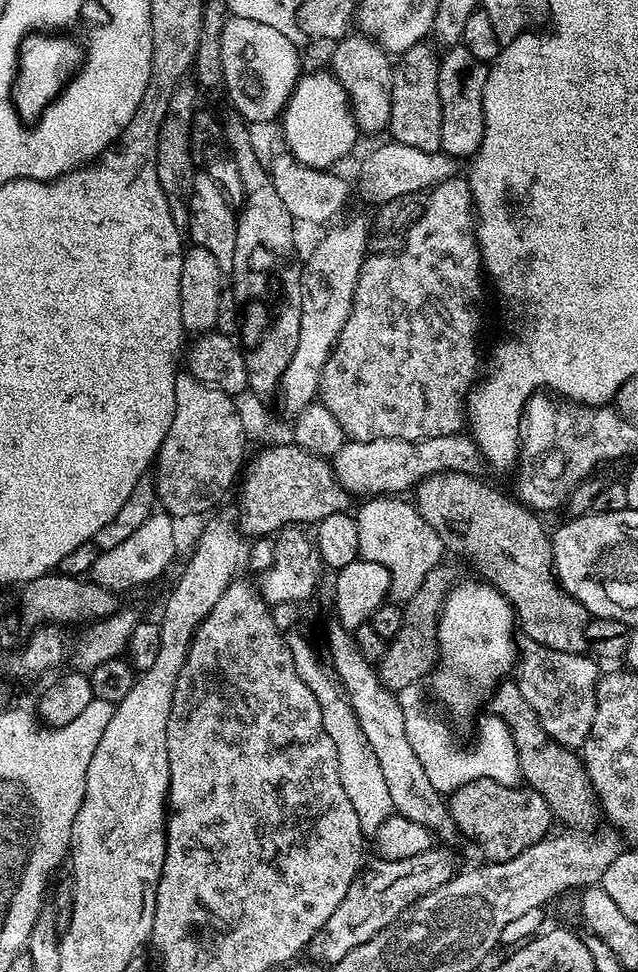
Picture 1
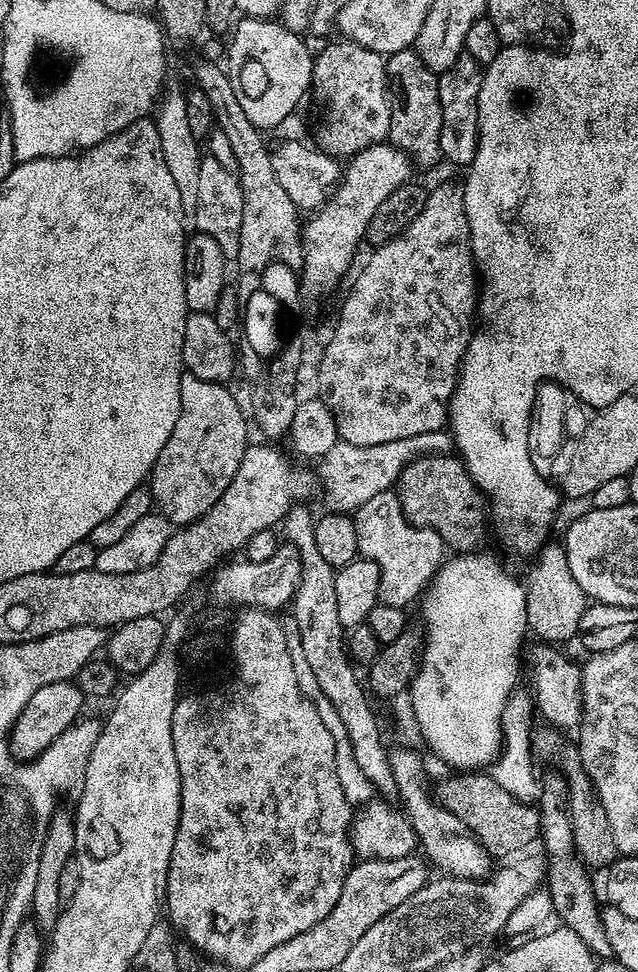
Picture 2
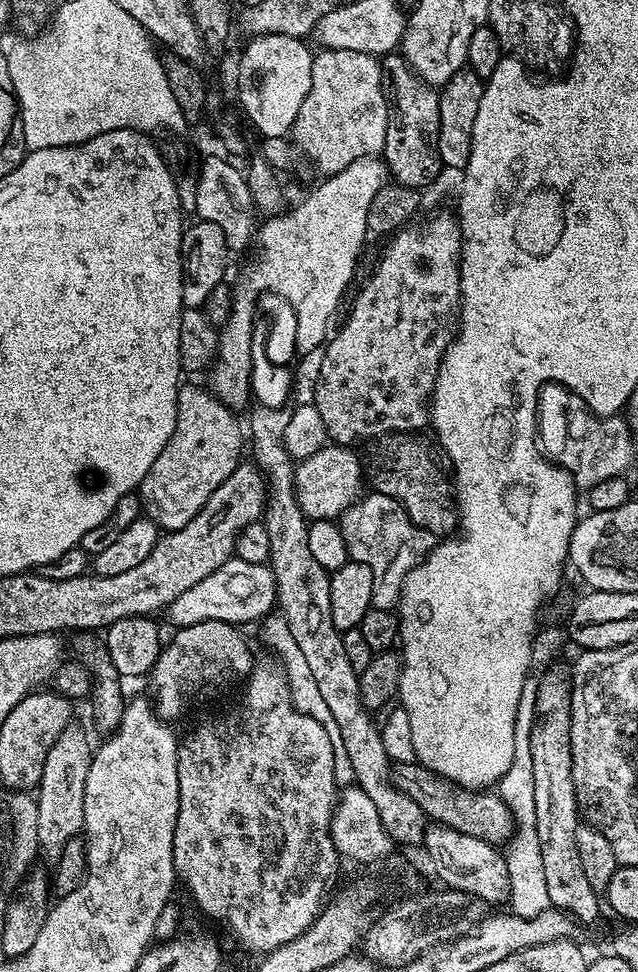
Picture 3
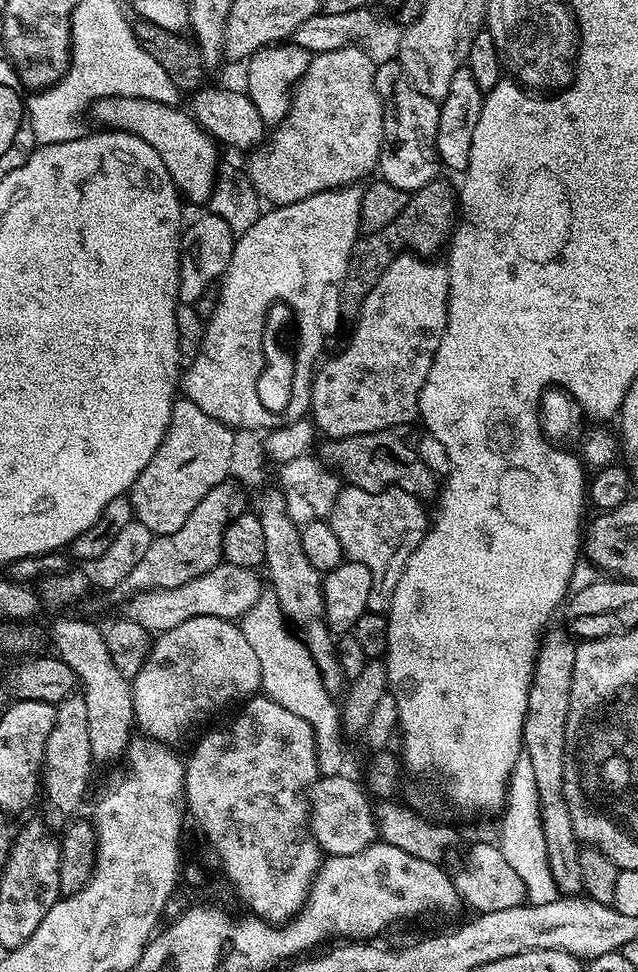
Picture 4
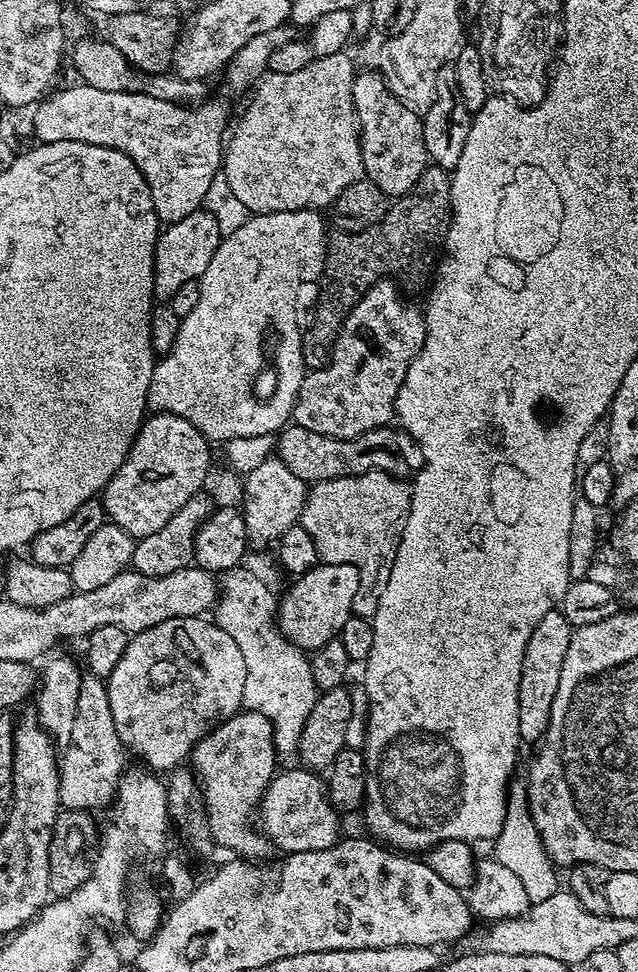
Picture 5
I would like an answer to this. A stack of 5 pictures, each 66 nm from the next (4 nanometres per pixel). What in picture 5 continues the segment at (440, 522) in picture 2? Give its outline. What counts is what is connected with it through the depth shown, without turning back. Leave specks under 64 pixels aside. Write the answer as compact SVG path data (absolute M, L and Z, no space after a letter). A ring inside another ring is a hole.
M288 426L278 436L278 459L292 472L297 472L305 482L333 480L367 472L395 473L395 452L399 450L400 444L392 430L388 426L375 428L347 440L330 438L326 434L314 434L314 430L306 430L299 426Z

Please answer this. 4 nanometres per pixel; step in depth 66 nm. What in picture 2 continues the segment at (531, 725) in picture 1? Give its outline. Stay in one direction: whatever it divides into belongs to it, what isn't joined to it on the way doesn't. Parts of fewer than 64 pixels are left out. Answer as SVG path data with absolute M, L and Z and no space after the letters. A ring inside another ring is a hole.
M551 726L533 727L532 729L532 755L541 765L551 766L559 770L564 779L568 781L568 809L572 819L572 833L574 834L574 846L581 860L589 869L606 870L618 859L618 853L614 846L614 834L610 830L610 822L606 818L606 810L602 802L596 796L596 788L590 782L582 766L579 747L567 740L563 731Z

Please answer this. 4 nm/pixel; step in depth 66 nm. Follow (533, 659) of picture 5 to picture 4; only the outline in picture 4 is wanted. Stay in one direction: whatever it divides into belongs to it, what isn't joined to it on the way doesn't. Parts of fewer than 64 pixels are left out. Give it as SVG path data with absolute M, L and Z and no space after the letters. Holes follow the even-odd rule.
M563 627L554 628L541 639L536 650L536 663L532 666L532 685L528 691L528 717L524 719L522 752L534 765L534 778L538 781L542 834L546 840L546 858L557 893L565 898L579 897L584 890L580 848L564 798L564 735L570 710L570 682L574 674L577 641Z

